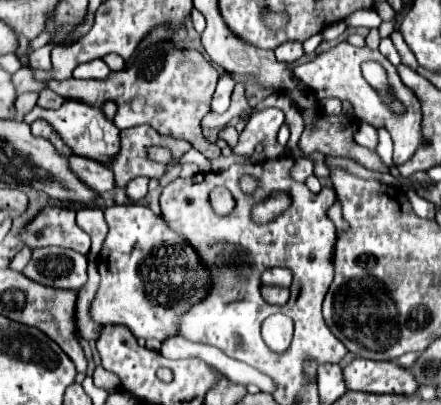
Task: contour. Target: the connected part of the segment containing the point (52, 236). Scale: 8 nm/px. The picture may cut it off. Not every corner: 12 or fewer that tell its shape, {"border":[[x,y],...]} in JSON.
{"border":[[46,205],[22,229],[26,247],[90,251],[68,207]]}

